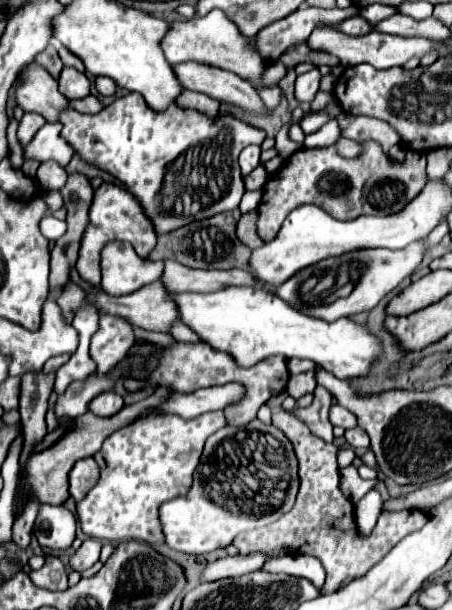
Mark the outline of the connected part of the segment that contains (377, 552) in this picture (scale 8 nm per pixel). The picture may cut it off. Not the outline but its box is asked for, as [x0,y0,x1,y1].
[232,411,430,589]

